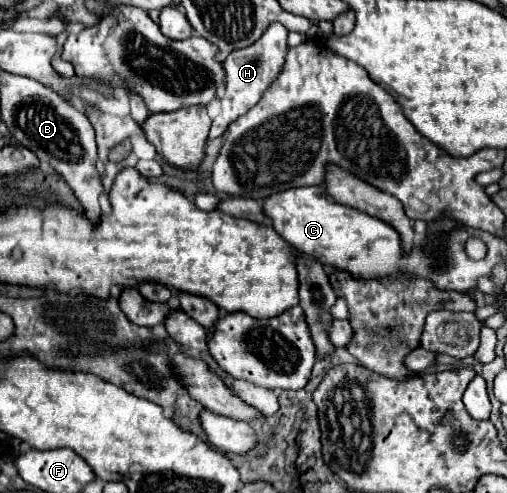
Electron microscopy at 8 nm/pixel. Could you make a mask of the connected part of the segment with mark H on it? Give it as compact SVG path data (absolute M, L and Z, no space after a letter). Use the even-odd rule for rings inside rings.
M270 24L270 28L262 34L260 40L228 54L228 58L224 60L226 88L224 88L224 96L220 98L222 112L212 120L212 128L210 128L210 136L208 136L210 140L222 136L226 132L228 124L232 124L236 118L246 114L262 98L262 94L268 90L268 86L282 72L286 54L288 54L288 30L282 24Z

